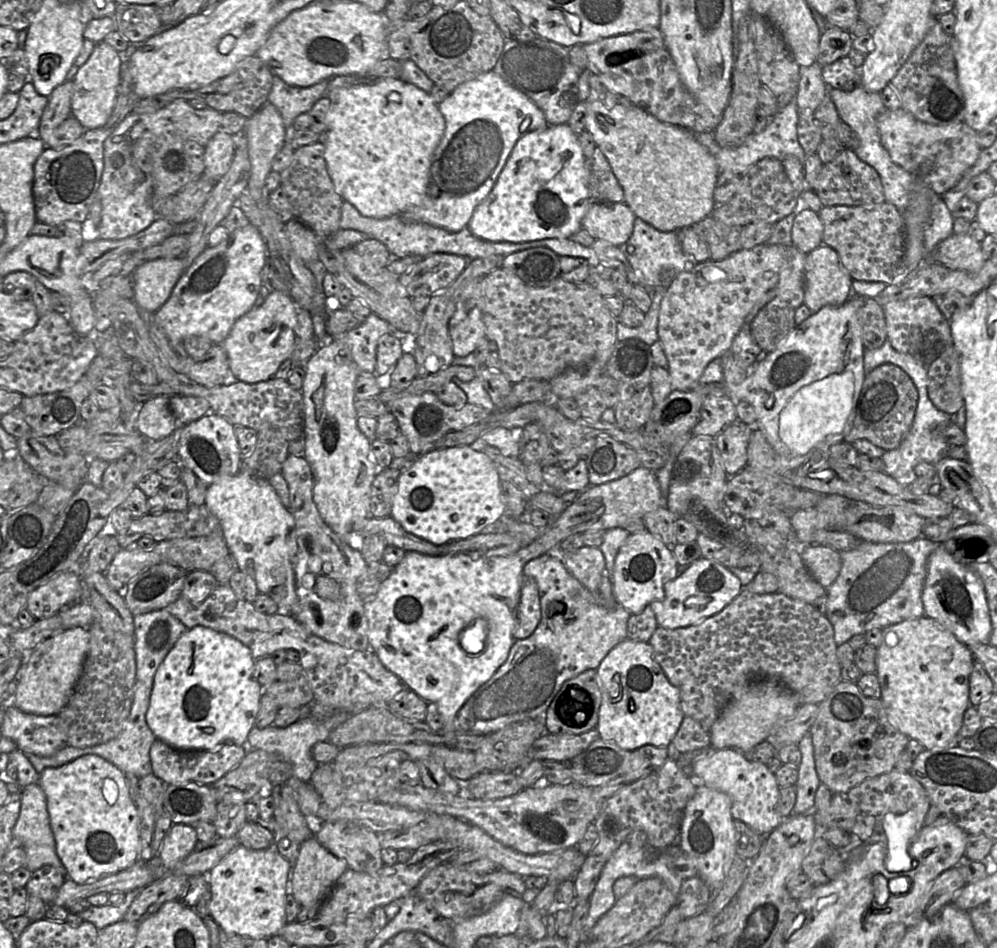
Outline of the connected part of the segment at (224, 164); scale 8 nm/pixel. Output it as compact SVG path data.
M224 130L218 131L205 147L205 169L202 176L219 181L229 170L235 154L233 136Z

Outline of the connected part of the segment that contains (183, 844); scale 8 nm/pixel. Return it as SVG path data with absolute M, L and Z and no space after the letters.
M173 823L159 851L159 858L167 871L172 871L195 848L196 830L192 825Z

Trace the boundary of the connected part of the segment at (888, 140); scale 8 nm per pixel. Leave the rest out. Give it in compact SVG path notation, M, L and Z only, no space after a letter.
M899 108L885 110L877 118L881 143L892 161L914 176L918 182L942 196L952 189L976 162L981 152L977 132L964 121L949 125L933 125L915 118Z

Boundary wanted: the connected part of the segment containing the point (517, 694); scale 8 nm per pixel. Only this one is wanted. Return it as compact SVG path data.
M557 554L529 560L524 565L523 575L534 579L538 586L541 620L529 637L515 640L505 663L460 708L455 718L456 732L488 735L524 720L542 719L544 723L545 712L563 683L588 669L597 669L609 651L627 638L627 621L631 614L620 604L614 608L604 606L599 593L586 589L566 569Z

